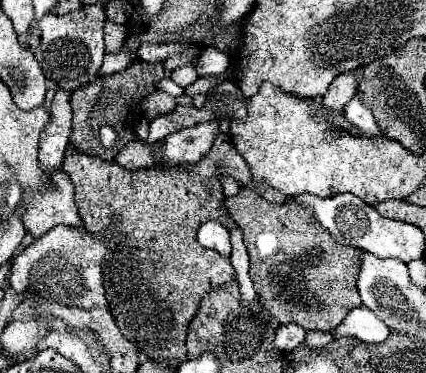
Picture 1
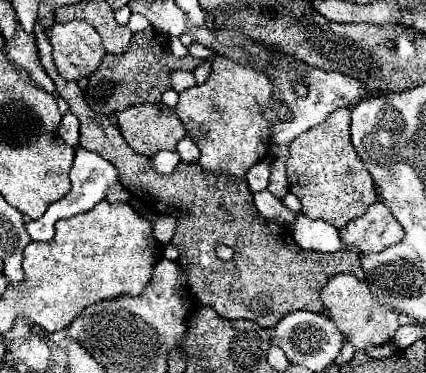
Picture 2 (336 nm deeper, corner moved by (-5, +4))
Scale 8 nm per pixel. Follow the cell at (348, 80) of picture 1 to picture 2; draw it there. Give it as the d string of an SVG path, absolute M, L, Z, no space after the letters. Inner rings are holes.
M349 107L333 111L323 125L317 125L291 141L289 159L285 163L289 191L299 197L301 213L309 219L323 219L335 229L343 229L351 219L361 217L367 207L377 201L373 179L351 145L349 125Z

